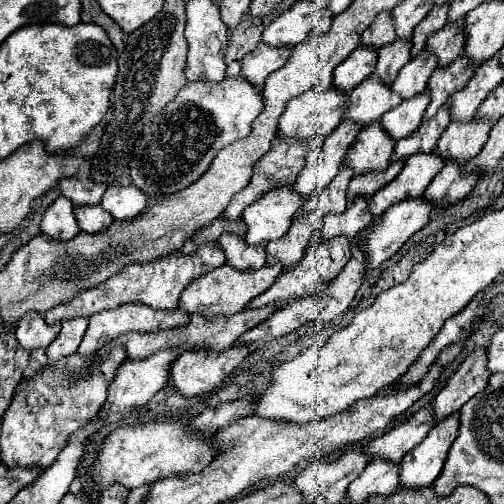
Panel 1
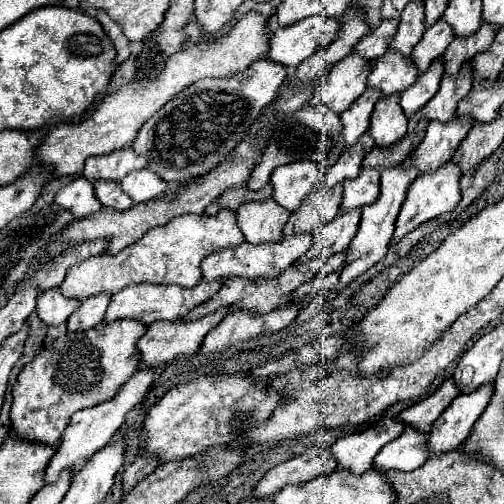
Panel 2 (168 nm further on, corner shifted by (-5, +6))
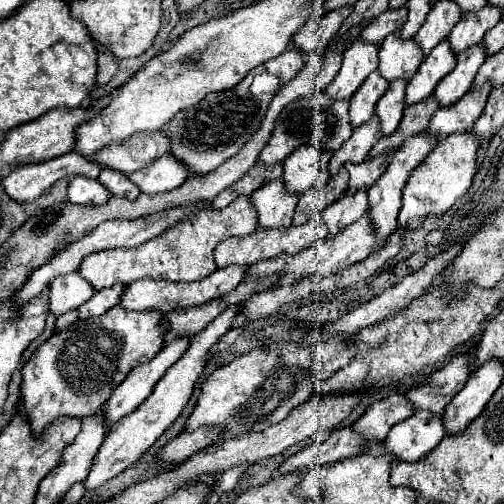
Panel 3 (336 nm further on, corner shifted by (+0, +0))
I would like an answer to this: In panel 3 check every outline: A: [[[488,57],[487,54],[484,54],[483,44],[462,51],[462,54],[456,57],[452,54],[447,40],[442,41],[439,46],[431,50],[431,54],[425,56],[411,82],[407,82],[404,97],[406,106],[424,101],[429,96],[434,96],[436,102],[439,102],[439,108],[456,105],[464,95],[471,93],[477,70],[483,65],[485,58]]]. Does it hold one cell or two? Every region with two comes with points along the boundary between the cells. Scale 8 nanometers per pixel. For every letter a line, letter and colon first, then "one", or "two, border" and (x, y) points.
A: two, border (457, 57), (451, 70), (432, 90), (432, 95)

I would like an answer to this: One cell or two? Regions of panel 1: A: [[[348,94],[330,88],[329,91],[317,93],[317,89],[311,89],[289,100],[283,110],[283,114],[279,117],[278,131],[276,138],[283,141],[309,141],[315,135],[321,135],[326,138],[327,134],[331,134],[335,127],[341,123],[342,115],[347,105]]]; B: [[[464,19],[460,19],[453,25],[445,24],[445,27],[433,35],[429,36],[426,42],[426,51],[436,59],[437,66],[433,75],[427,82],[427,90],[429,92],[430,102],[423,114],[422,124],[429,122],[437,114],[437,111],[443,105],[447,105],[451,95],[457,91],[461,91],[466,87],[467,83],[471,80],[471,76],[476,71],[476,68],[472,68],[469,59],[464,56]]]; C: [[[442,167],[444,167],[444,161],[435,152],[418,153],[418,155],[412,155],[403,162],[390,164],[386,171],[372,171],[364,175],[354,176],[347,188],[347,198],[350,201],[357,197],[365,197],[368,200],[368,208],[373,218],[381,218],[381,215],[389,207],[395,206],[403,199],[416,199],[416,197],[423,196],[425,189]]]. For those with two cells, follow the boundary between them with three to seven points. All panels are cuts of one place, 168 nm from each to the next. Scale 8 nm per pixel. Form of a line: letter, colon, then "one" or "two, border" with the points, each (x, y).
A: one
B: two, border (463, 56), (457, 58), (449, 65), (438, 66)
C: two, border (403, 162), (400, 171), (368, 200)

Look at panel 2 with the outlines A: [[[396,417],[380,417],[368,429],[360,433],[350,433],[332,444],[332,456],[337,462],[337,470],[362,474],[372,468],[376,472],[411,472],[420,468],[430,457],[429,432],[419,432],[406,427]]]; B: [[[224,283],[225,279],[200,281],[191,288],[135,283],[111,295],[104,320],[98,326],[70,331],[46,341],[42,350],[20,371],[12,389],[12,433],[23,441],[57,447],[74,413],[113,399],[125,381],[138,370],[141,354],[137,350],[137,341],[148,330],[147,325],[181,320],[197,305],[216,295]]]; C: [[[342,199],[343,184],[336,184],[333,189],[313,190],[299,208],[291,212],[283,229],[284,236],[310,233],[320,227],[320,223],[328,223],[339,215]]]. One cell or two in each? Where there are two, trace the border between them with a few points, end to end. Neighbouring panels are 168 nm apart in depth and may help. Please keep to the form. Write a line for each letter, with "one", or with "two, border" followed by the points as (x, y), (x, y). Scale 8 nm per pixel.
A: two, border (405, 426), (400, 434), (390, 440), (373, 457), (372, 467)
B: two, border (104, 320), (109, 322), (127, 318), (138, 320), (146, 325)
C: one

